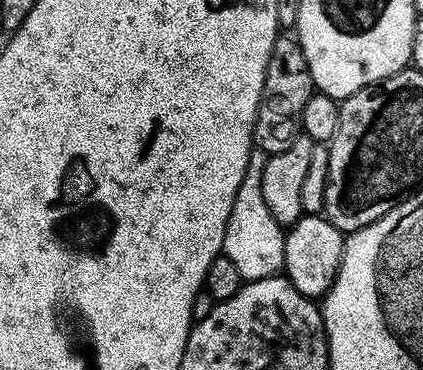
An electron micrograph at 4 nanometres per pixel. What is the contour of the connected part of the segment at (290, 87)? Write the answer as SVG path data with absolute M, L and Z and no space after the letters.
M278 34L275 45L271 45L271 57L267 61L265 80L263 81L263 93L259 101L257 116L253 122L254 148L264 153L266 156L271 156L275 153L283 153L283 149L287 149L287 145L291 145L291 141L295 141L295 137L301 131L303 105L307 103L313 94L315 94L315 88L313 78L311 77L311 69L307 65L307 57L303 57L301 44L297 42L292 34Z

